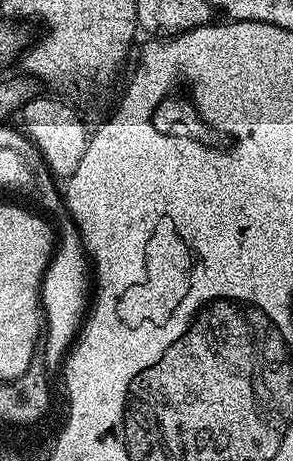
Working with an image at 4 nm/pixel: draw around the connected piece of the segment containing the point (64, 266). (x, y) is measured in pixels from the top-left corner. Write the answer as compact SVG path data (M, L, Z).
M73 223L65 224L58 229L58 244L46 266L40 290L40 303L45 319L42 356L45 359L47 372L52 375L57 369L59 372L61 365L65 362L67 353L81 330L88 305L88 293L86 297L90 271L88 257L78 228Z

